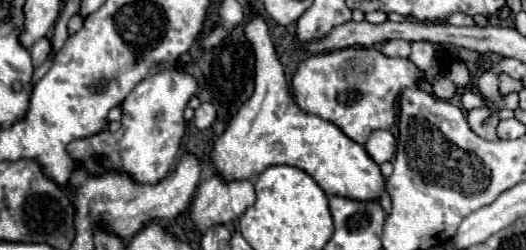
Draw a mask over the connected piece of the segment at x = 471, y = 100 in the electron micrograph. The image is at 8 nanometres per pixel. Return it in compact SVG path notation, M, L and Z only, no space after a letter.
M465 89L465 91L461 93L461 103L463 103L463 107L469 111L469 109L475 109L475 107L481 107L481 105L483 105L483 99L481 99L479 95L471 93L469 89Z

